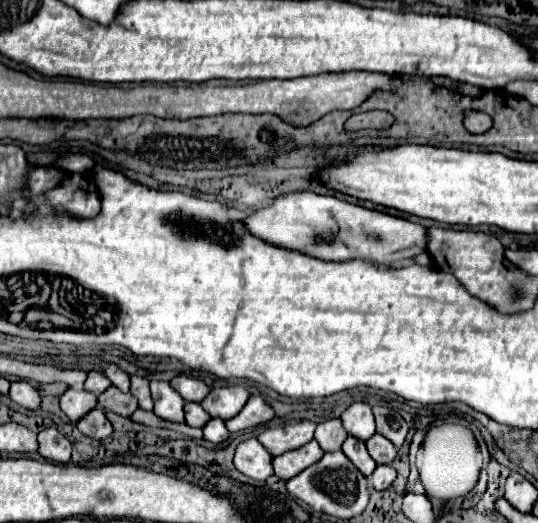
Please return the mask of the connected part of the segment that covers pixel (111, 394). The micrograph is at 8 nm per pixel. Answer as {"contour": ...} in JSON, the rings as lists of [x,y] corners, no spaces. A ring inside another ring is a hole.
{"contour":[[[110,386],[98,396],[98,408],[104,412],[116,412],[120,416],[130,416],[138,404],[132,394],[124,394],[116,386]]]}

